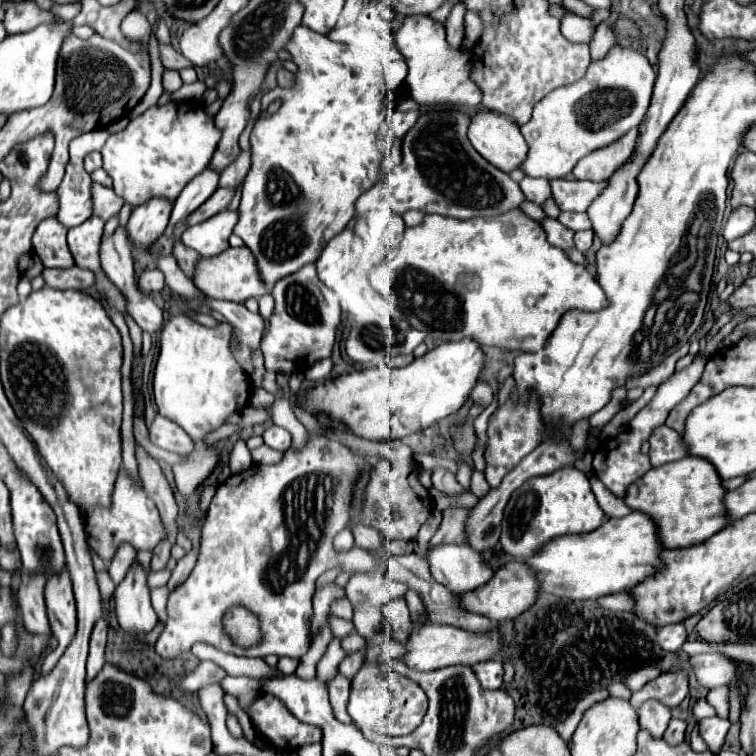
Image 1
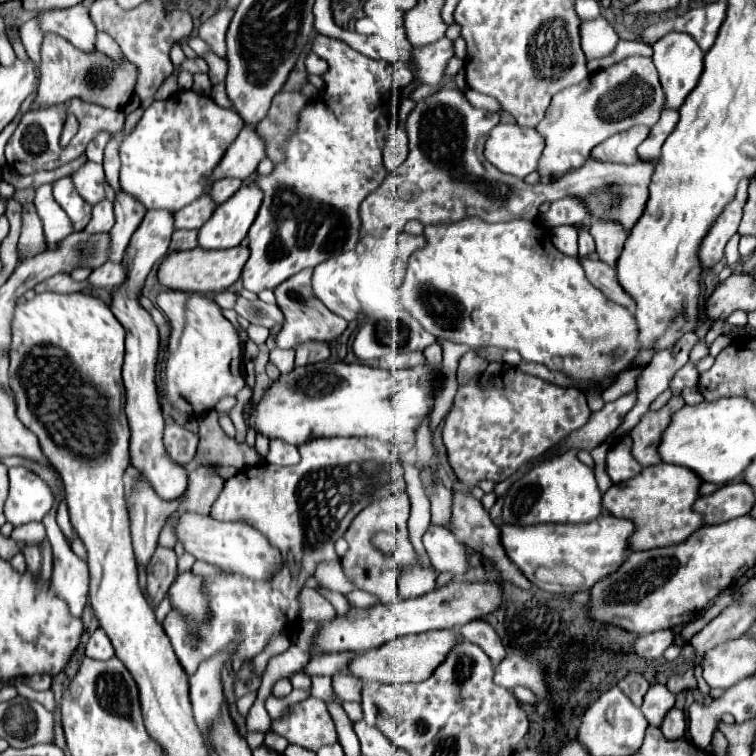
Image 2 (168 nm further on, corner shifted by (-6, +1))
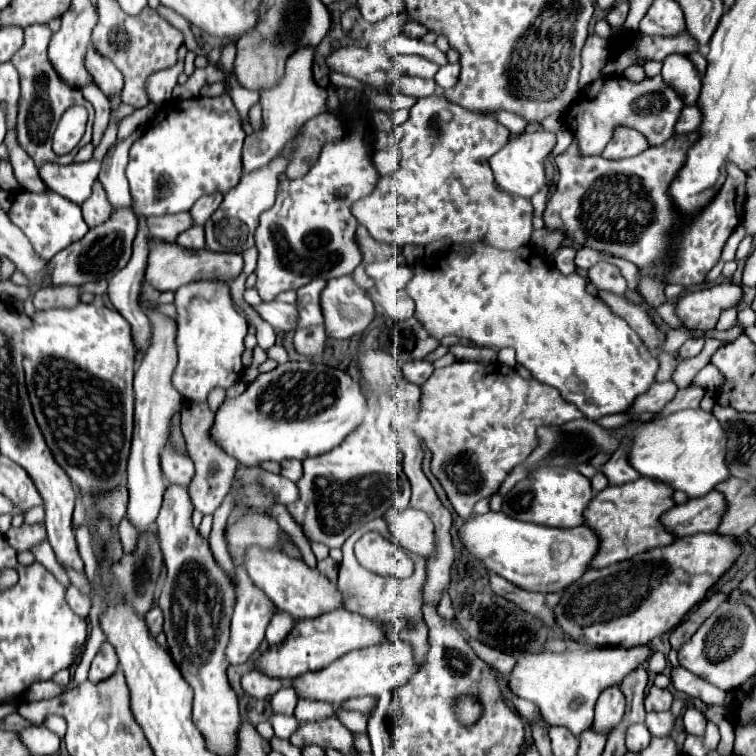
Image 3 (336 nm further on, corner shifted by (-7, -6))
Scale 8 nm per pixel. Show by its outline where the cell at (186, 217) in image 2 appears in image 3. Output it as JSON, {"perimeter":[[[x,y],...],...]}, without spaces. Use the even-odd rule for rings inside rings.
{"perimeter":[[[188,212],[170,214],[170,216],[152,216],[152,218],[146,218],[146,224],[148,224],[148,232],[152,234],[152,238],[168,240],[168,242],[174,242],[180,232],[194,226]]]}

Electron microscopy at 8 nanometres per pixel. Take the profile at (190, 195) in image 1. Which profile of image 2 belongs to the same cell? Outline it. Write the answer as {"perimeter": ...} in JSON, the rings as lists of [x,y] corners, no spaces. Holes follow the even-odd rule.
{"perimeter":[[[245,127],[239,137],[231,143],[231,147],[227,149],[227,153],[223,155],[223,159],[219,161],[219,165],[213,169],[211,177],[207,179],[205,185],[205,193],[209,193],[211,185],[215,179],[223,179],[223,177],[239,177],[245,179],[249,175],[255,173],[259,161],[265,157],[265,145],[259,139],[259,135],[255,133],[255,129]]]}

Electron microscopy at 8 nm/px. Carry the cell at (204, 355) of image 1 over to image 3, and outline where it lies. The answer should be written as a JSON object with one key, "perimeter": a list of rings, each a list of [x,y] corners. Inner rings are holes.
{"perimeter":[[[198,280],[196,284],[186,284],[184,288],[176,290],[176,308],[178,308],[178,366],[172,376],[174,388],[188,400],[206,400],[208,392],[216,386],[230,388],[238,378],[240,372],[244,370],[240,356],[244,352],[244,336],[248,322],[244,320],[242,314],[236,312],[232,296],[230,296],[230,286],[220,284],[220,280]]]}

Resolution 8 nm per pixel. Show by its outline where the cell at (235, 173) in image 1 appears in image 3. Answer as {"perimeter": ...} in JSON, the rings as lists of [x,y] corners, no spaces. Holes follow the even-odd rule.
{"perimeter":[[[210,194],[210,196],[202,196],[194,206],[192,206],[192,210],[190,210],[190,216],[196,220],[196,224],[198,226],[202,226],[214,212],[216,212],[216,208],[220,206],[220,202],[222,202],[222,194]]]}

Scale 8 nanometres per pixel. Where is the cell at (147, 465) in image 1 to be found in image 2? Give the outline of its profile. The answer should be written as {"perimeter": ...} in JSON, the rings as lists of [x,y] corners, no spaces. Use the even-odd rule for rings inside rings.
{"perimeter":[[[159,547],[147,565],[147,589],[155,607],[175,579],[175,561],[177,557],[173,549]]]}

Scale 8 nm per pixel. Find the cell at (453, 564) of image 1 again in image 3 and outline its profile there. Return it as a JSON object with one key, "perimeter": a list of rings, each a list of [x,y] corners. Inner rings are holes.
{"perimeter":[[[390,508],[388,514],[384,516],[388,522],[390,532],[396,536],[398,544],[404,550],[416,552],[420,556],[428,556],[434,548],[434,526],[426,512],[406,508],[406,510],[396,510]]]}

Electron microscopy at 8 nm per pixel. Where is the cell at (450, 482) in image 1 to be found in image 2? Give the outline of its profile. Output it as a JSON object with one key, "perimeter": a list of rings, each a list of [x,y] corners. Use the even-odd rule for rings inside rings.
{"perimeter":[[[455,491],[453,493],[449,531],[457,537],[457,541],[463,541],[467,547],[471,547],[473,551],[477,551],[485,559],[489,559],[499,569],[499,573],[503,575],[503,581],[511,581],[511,583],[515,583],[515,585],[519,585],[523,589],[531,587],[531,583],[527,581],[527,577],[523,577],[523,573],[519,571],[519,567],[515,567],[511,563],[511,559],[507,557],[507,553],[505,553],[503,545],[501,545],[501,531],[499,531],[499,527],[489,519],[489,513],[481,505],[481,501],[477,501],[469,491]]]}

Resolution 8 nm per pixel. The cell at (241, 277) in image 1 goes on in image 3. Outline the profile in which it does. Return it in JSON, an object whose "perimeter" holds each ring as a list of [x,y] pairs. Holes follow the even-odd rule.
{"perimeter":[[[152,240],[152,252],[148,252],[148,268],[146,268],[146,282],[152,284],[156,290],[178,290],[180,286],[194,282],[194,280],[224,280],[232,282],[244,268],[244,260],[240,254],[218,254],[208,248],[190,250],[180,248],[176,242],[168,244],[164,240]]]}

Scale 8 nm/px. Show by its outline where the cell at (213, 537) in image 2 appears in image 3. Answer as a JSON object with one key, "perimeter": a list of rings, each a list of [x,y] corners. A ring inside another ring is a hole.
{"perimeter":[[[248,548],[246,556],[246,570],[256,586],[260,586],[266,596],[278,606],[278,610],[288,612],[294,620],[316,618],[324,612],[334,612],[344,606],[344,594],[340,592],[338,584],[328,580],[316,568],[308,568],[304,560],[292,558],[278,550],[262,550],[262,548]]]}

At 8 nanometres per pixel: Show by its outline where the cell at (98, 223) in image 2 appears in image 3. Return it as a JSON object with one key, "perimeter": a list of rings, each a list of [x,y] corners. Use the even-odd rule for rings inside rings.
{"perimeter":[[[96,180],[96,184],[92,186],[92,196],[82,204],[82,214],[84,214],[84,222],[94,228],[102,222],[108,220],[112,212],[112,206],[108,204],[108,198],[106,198],[106,192],[102,188],[102,184]]]}

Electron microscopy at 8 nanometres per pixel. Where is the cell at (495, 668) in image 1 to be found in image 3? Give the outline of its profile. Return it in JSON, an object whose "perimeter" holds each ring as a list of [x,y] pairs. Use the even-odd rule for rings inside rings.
{"perimeter":[[[580,646],[562,654],[532,654],[520,658],[512,674],[508,676],[510,690],[520,698],[532,700],[550,726],[566,726],[574,736],[580,736],[592,726],[594,706],[600,692],[612,684],[618,684],[628,672],[642,666],[648,660],[650,650],[646,646],[636,648],[592,648]]]}

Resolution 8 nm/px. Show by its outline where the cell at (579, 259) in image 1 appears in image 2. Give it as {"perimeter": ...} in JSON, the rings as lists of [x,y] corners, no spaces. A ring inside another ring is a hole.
{"perimeter":[[[579,259],[579,263],[583,263],[583,271],[587,275],[587,279],[605,293],[605,297],[609,297],[615,303],[621,303],[623,307],[627,307],[629,311],[635,309],[631,297],[621,289],[621,285],[617,283],[617,273],[611,265],[603,265],[603,261],[595,261],[595,259]]]}

